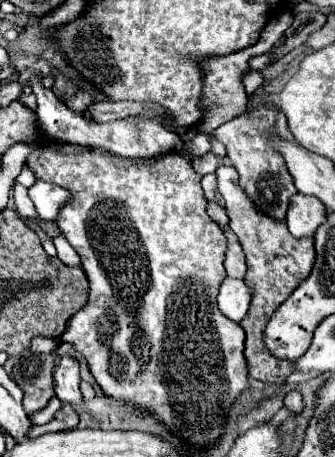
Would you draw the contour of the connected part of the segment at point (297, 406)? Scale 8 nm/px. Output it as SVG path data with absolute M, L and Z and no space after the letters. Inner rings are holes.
M294 390L290 392L286 398L284 398L284 406L288 406L292 412L302 412L304 410L304 402L302 402L302 396Z

